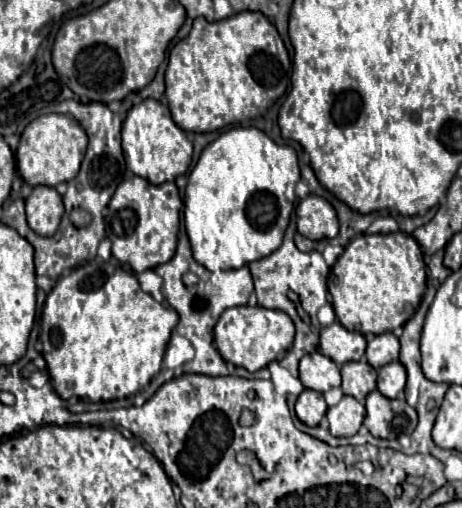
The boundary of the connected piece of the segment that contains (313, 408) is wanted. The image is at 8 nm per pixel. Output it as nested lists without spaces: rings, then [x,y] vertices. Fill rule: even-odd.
[[[305,389],[295,403],[295,413],[299,417],[299,421],[303,421],[309,427],[317,427],[319,421],[325,417],[327,413],[327,403],[323,399],[321,393]]]

